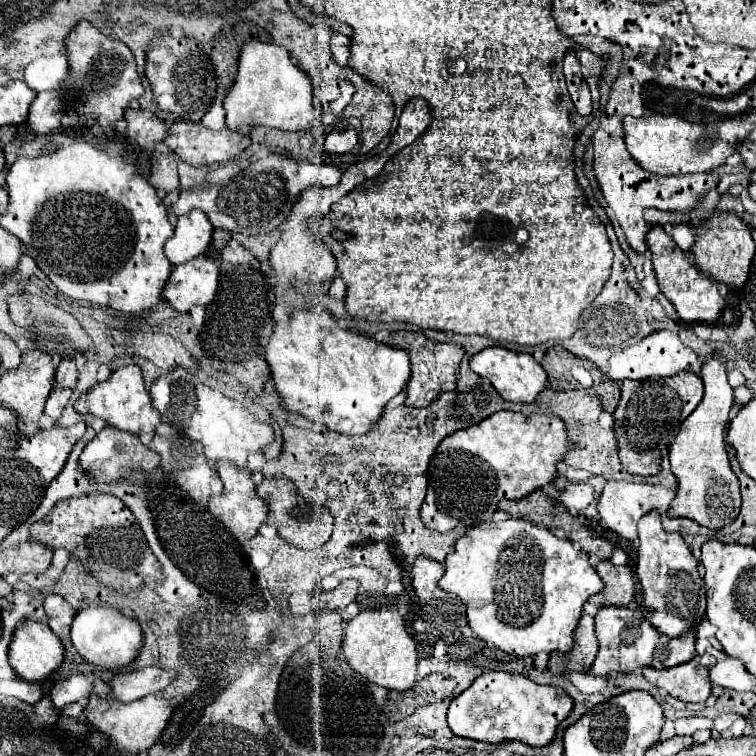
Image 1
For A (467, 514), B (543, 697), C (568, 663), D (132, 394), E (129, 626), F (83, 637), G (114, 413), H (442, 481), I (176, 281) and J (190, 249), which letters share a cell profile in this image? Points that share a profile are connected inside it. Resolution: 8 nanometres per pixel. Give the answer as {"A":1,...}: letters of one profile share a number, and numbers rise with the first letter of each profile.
{"A":1,"B":2,"C":3,"D":4,"E":5,"F":5,"G":4,"H":1,"I":6,"J":7}

